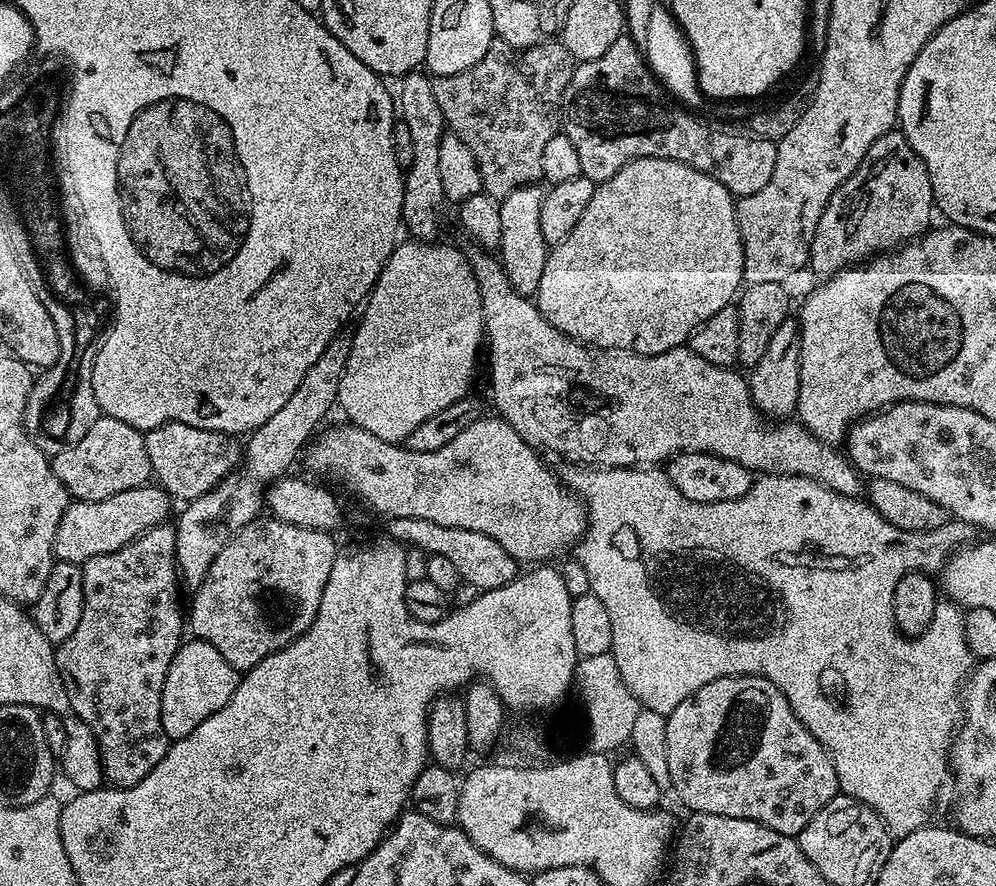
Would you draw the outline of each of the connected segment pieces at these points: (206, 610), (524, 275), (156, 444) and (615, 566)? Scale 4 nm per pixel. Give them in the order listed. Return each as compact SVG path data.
M257 518L251 524L247 524L243 530L227 546L222 550L222 554L218 554L218 558L214 558L214 566L210 566L210 570L206 574L206 578L201 582L199 588L195 589L192 600L192 609L187 609L186 620L190 625L191 635L198 640L210 642L210 646L214 646L214 650L218 650L218 654L222 654L222 658L226 658L226 662L230 662L230 666L234 666L237 673L243 674L249 668L253 668L258 662L262 662L262 658L266 658L270 654L274 654L278 650L282 650L286 645L292 644L296 639L309 628L314 622L314 618L318 614L318 606L322 602L322 590L326 590L326 582L330 578L330 566L334 566L338 555L338 547L332 541L334 538L332 532L319 532L313 528L303 528L302 526L294 526L287 524L275 518Z
M537 185L520 187L504 197L499 208L502 233L498 249L500 261L508 281L514 286L516 292L527 296L535 295L538 282L545 272L545 259L550 251L550 246L542 235L542 226L539 225L543 191L538 189Z
M182 422L163 424L144 433L155 483L176 502L187 502L206 494L236 471L242 460L242 444L236 440L239 439L227 432L202 430Z
M572 466L569 469L568 473L563 473L563 483L579 495L588 509L588 529L581 536L579 544L575 545L574 559L586 566L591 591L610 614L610 627L614 633L611 654L622 674L622 681L638 700L641 709L668 717L678 702L718 678L761 676L778 686L802 726L806 726L806 730L810 730L810 734L814 734L814 738L818 738L818 742L830 754L843 795L853 796L875 810L896 838L908 836L929 823L932 799L943 786L944 779L950 776L952 737L962 719L962 685L974 667L974 657L970 654L970 646L966 646L963 615L947 616L944 610L937 610L930 626L921 636L906 636L896 627L894 586L898 586L900 579L892 576L892 528L873 511L871 504L854 496L843 496L805 476L764 474L753 479L751 490L737 500L690 502L690 498L686 498L686 494L682 494L682 490L670 482L667 471L656 466L595 470Z

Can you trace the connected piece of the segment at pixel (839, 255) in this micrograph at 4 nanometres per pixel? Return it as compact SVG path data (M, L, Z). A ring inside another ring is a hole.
M893 130L882 134L870 150L866 150L866 158L846 178L846 182L830 198L826 210L822 210L822 218L818 218L818 230L814 230L814 238L810 246L808 264L816 278L827 278L836 275L844 268L851 268L869 258L895 250L901 244L907 244L909 240L924 235L929 231L933 223L934 201L932 199L932 187L930 186L930 174L926 174L926 166L918 154L910 146L904 133Z

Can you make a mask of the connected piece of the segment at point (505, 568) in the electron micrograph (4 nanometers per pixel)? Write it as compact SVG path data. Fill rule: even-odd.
M406 518L389 519L387 533L393 539L403 542L409 547L419 546L419 551L449 559L455 567L461 581L476 588L475 591L488 591L508 585L516 575L519 575L520 564L512 555L506 553L494 538L481 534L476 530L463 530L461 527L439 526L430 519Z

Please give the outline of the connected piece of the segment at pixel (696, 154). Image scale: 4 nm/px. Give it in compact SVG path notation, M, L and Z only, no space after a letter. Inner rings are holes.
M628 34L611 44L610 50L606 50L602 58L577 63L570 86L566 86L566 94L562 94L560 123L566 138L574 142L574 150L578 150L580 175L598 185L618 174L618 170L622 170L622 166L631 160L653 156L682 162L694 170L702 170L702 174L710 174L710 178L722 182L722 186L726 186L726 190L736 198L758 194L758 190L770 182L770 174L774 174L777 141L756 136L750 130L735 132L732 128L707 124L679 103L660 104L660 99L665 96L664 88L645 60L641 45L636 44Z

